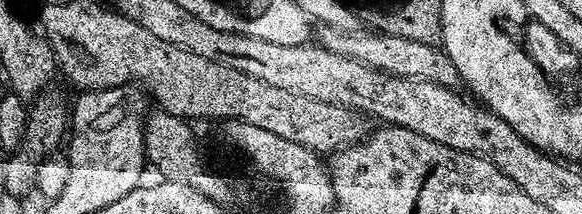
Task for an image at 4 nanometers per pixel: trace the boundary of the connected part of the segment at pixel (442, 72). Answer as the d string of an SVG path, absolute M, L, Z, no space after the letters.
M328 27L323 32L320 43L324 47L363 62L369 68L387 72L391 76L406 76L412 80L430 80L436 84L442 84L444 88L456 89L458 87L459 77L455 66L449 55L440 47L423 42L411 42L402 36L384 34L361 36L362 34L337 32L336 29Z

